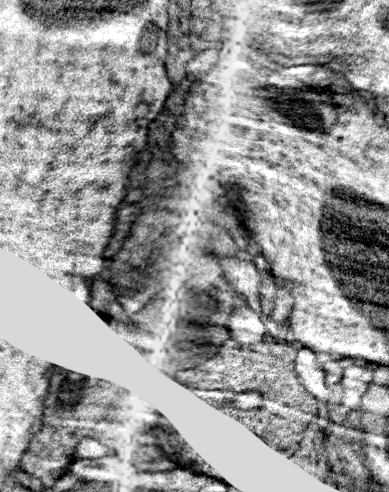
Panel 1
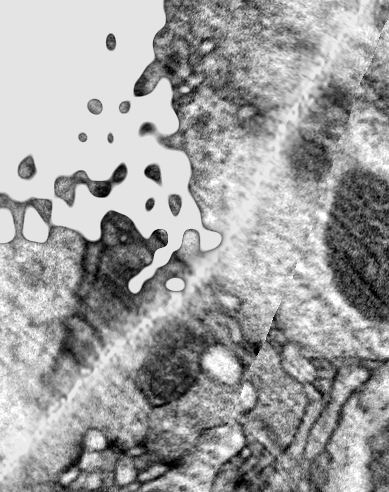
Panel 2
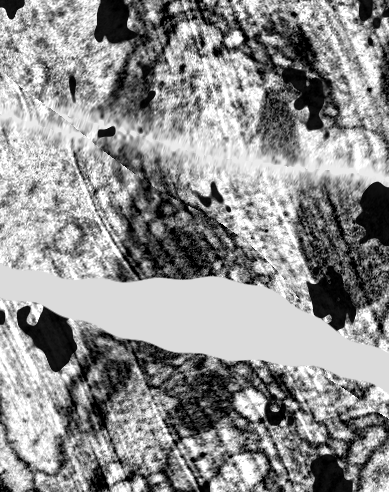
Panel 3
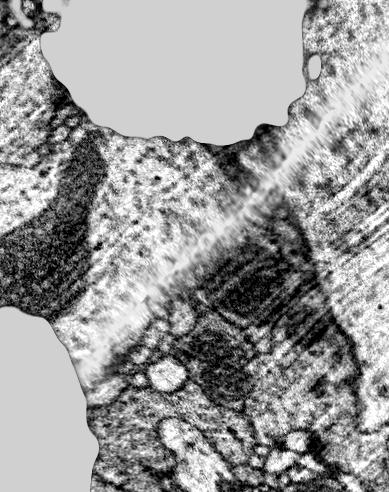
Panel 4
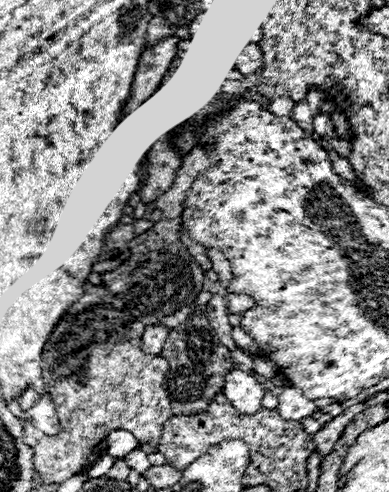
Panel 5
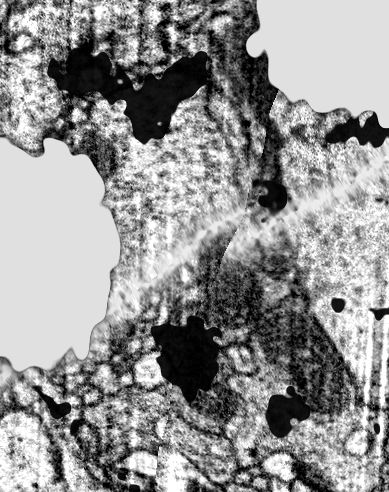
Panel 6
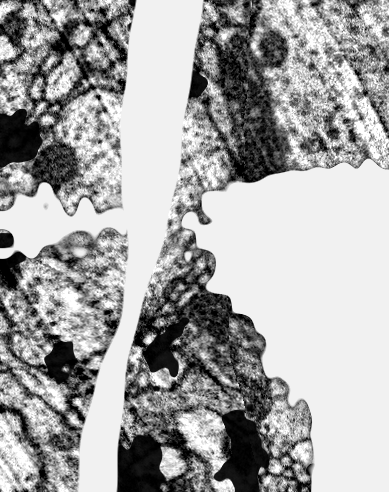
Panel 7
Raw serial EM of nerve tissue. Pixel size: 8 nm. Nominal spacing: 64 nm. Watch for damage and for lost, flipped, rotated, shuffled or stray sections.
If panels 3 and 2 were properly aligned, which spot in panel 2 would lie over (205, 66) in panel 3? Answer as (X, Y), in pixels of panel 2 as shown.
(210, 143)

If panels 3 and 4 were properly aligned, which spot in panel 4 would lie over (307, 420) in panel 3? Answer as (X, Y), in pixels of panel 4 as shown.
(99, 385)

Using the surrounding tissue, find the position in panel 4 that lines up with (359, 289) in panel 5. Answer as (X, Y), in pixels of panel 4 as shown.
(77, 264)

